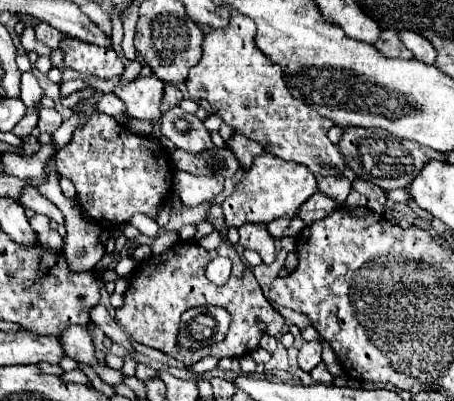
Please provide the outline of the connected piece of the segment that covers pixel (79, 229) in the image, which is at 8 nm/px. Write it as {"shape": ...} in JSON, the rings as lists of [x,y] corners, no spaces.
{"shape":[[[54,157],[48,161],[48,167],[50,167],[50,179],[48,183],[40,185],[38,191],[48,199],[52,201],[66,217],[66,237],[64,237],[64,249],[62,249],[62,255],[66,257],[66,263],[68,263],[68,269],[74,271],[74,273],[80,273],[80,271],[94,271],[96,263],[104,257],[104,243],[100,241],[100,235],[104,233],[104,227],[100,223],[94,223],[94,219],[90,219],[86,213],[82,213],[82,209],[78,207],[78,203],[66,199],[60,191],[60,185],[58,185],[58,179],[56,179],[56,163],[54,163]]]}

